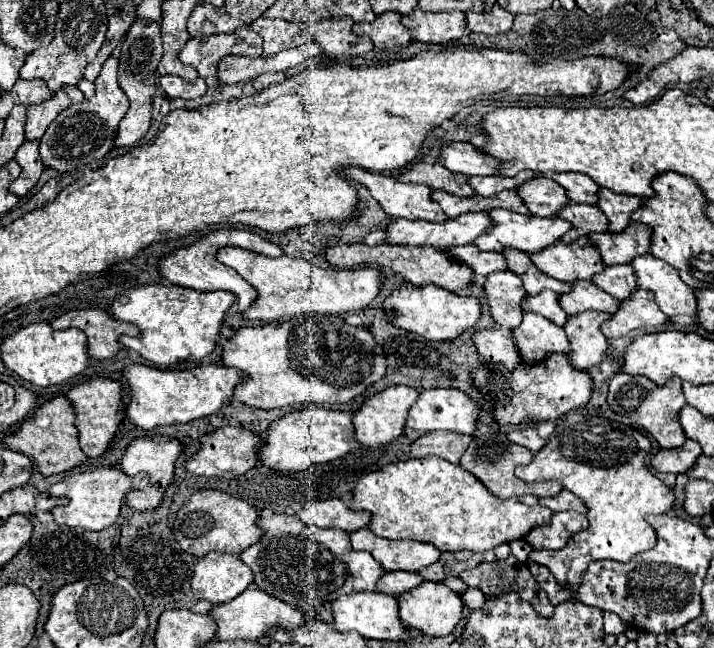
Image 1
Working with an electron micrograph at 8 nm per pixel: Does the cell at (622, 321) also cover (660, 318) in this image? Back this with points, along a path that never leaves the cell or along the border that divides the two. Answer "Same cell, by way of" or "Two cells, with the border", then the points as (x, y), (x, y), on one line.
Same cell, by way of (639, 312)

